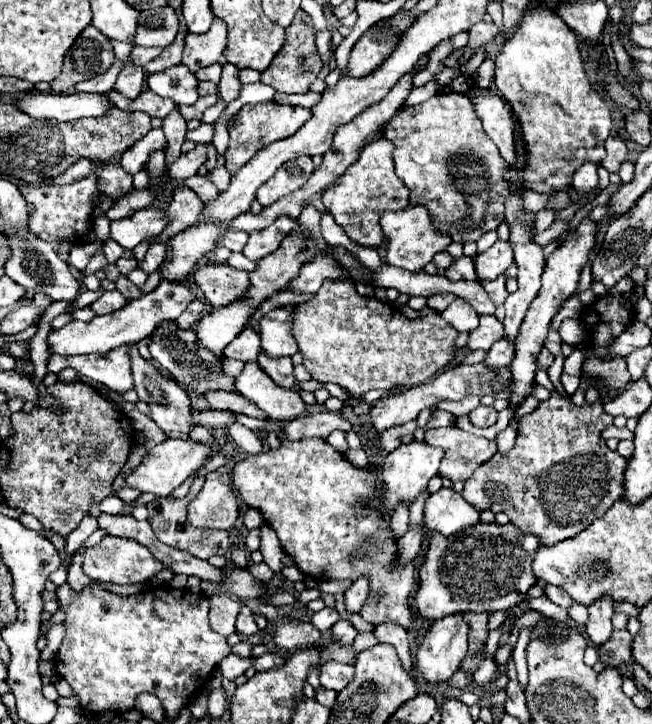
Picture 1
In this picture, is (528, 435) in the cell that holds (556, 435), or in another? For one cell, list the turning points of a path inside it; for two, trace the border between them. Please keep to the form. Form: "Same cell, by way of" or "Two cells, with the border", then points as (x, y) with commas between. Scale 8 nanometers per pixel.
Same cell, by way of (552, 427)

